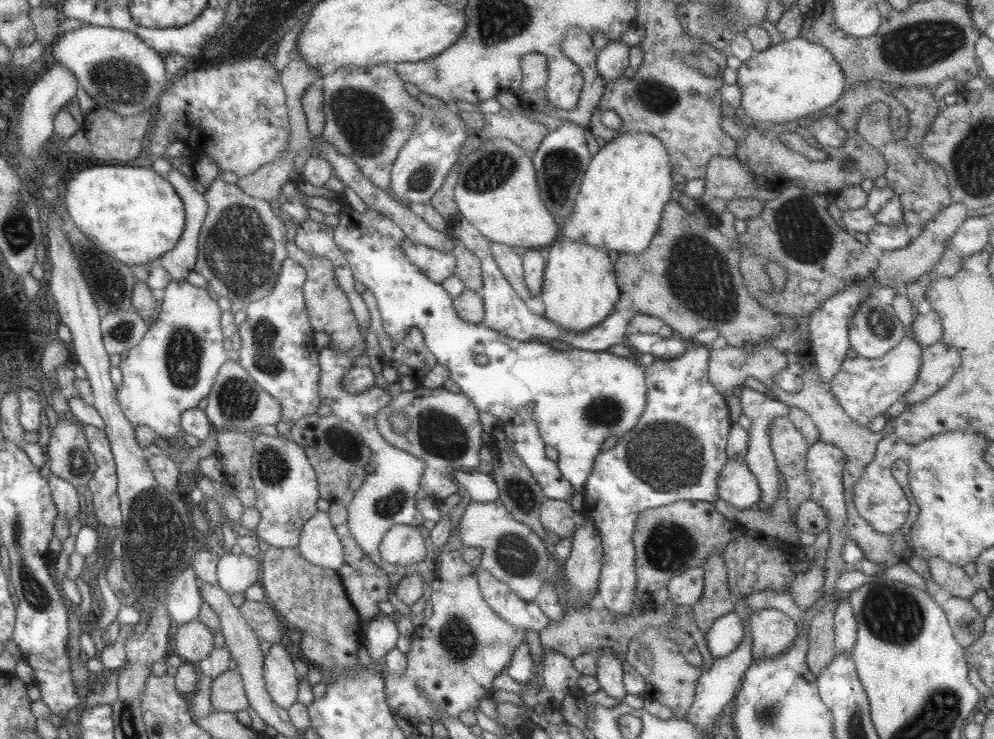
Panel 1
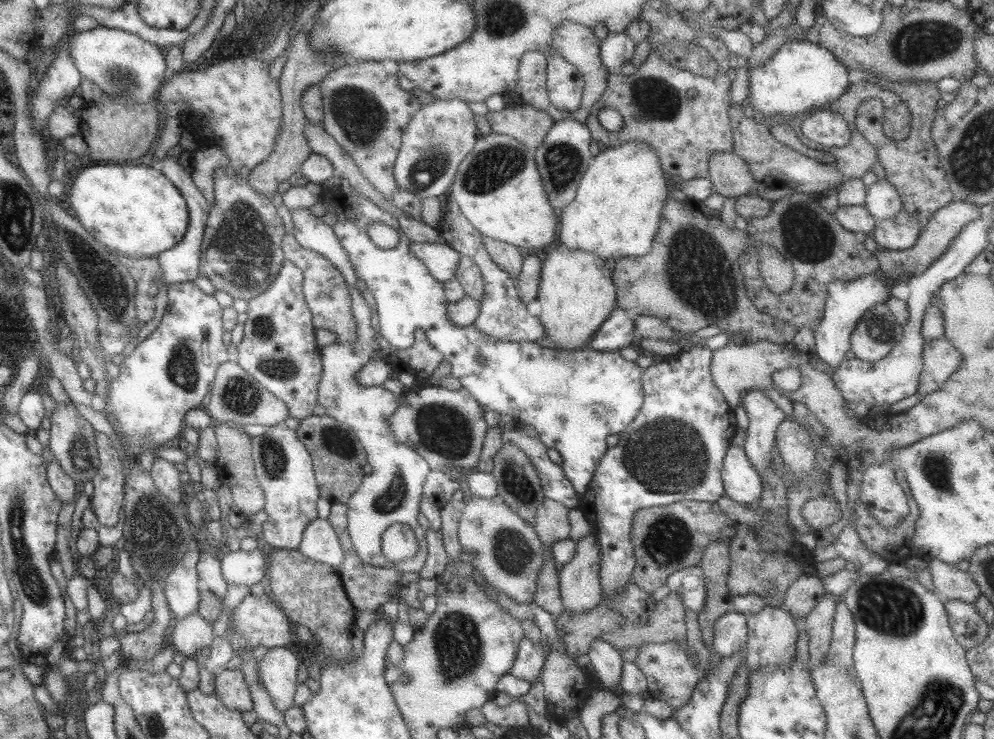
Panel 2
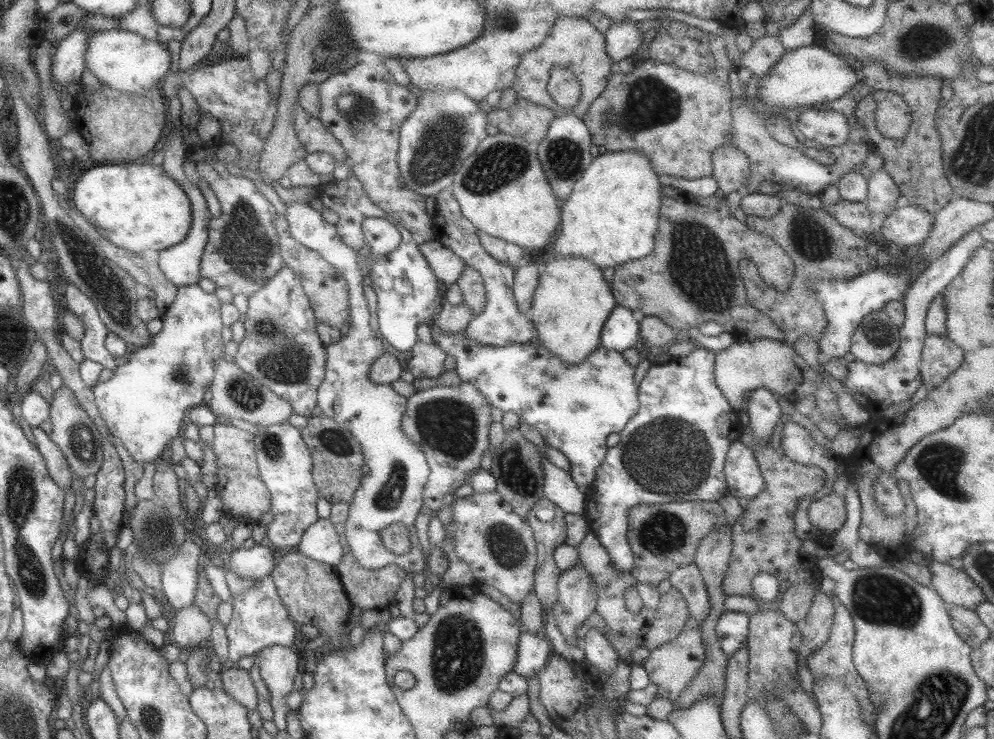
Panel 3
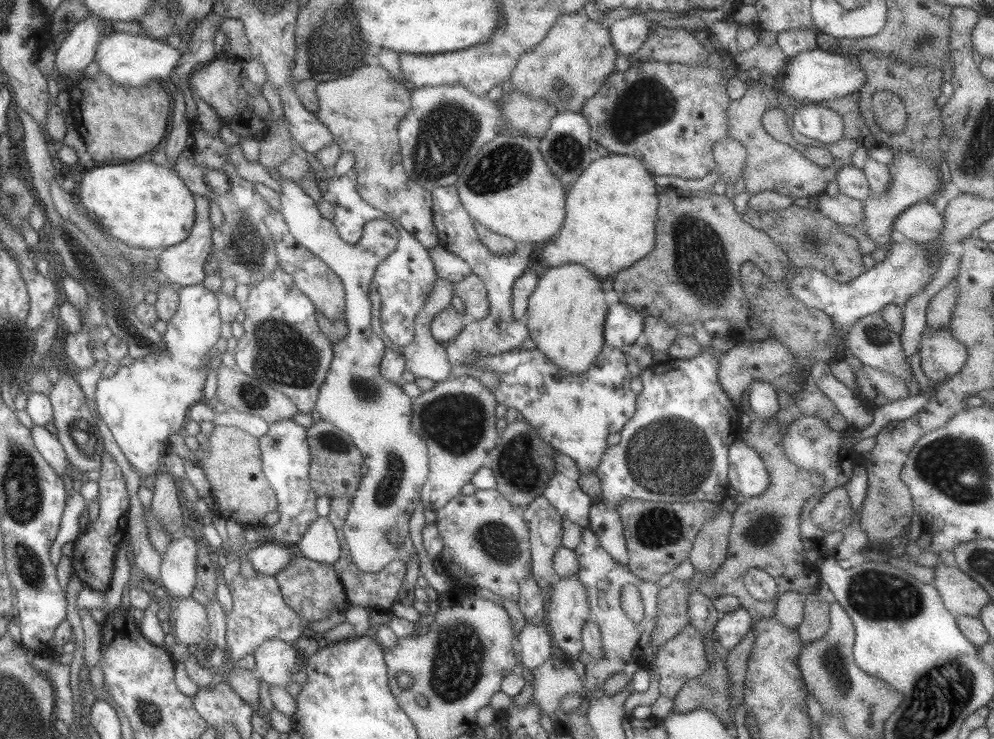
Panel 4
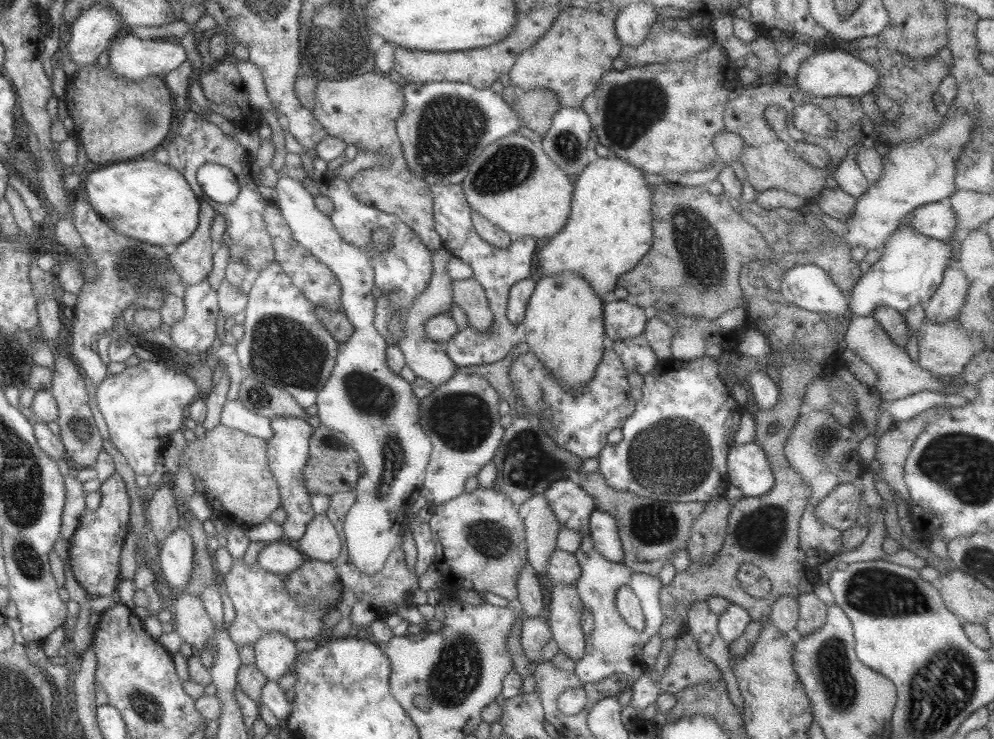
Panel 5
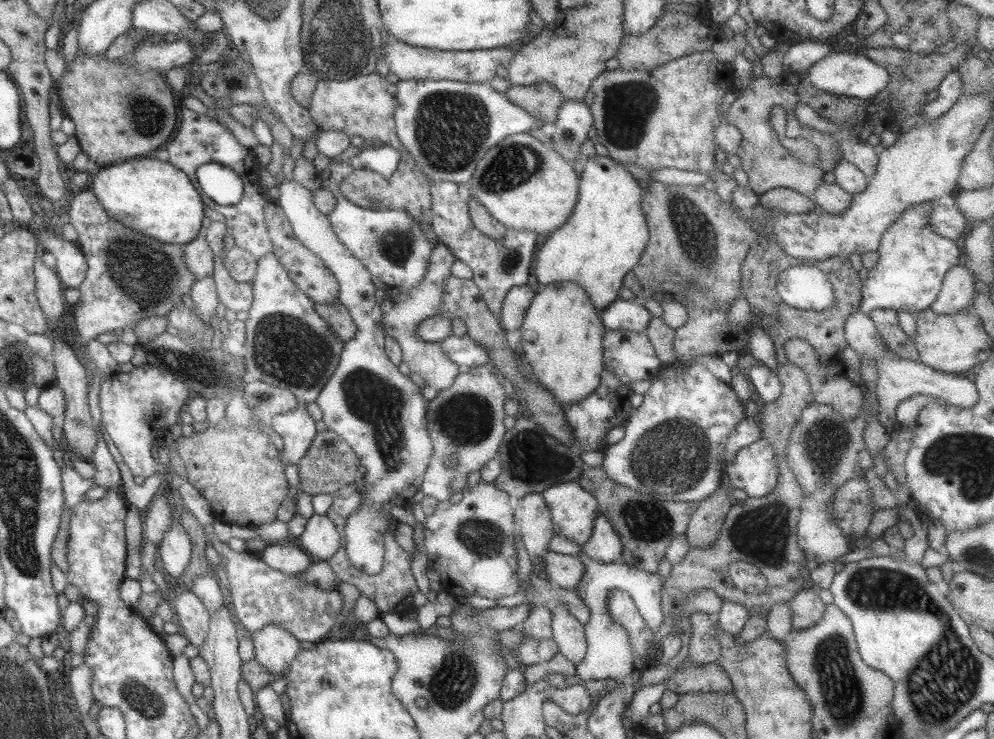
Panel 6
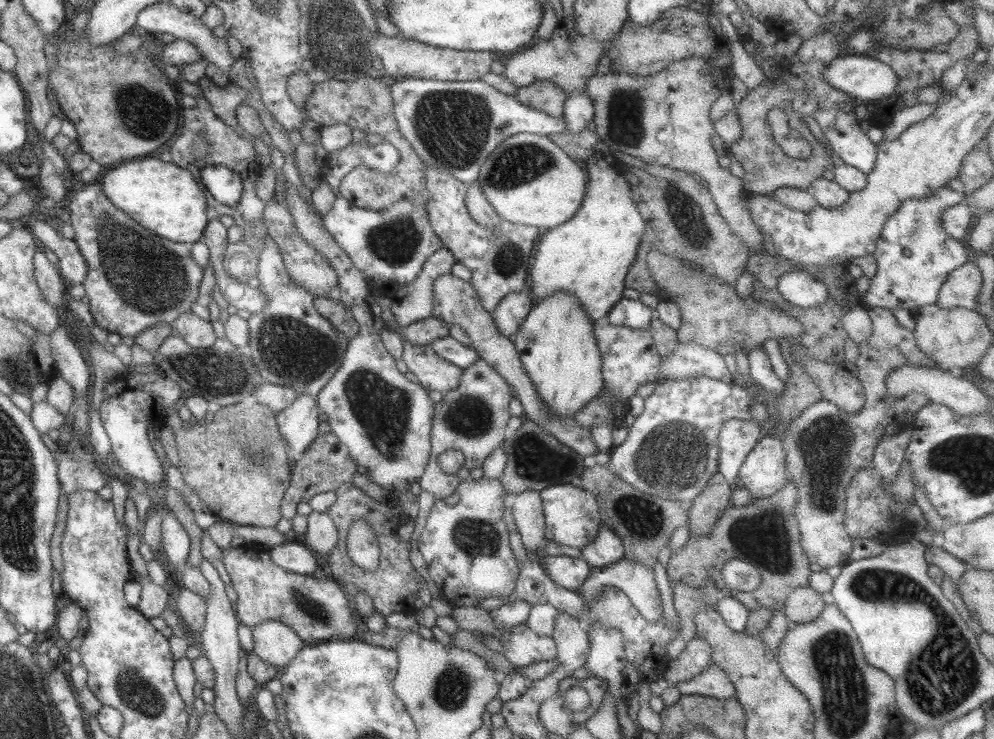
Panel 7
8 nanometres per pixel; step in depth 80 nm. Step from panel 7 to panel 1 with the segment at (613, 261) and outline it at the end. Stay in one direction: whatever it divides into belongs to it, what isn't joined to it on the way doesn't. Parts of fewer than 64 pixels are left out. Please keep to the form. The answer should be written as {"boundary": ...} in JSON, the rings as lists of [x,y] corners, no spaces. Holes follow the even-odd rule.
{"boundary":[[[634,132],[607,141],[590,158],[574,202],[574,211],[559,227],[560,237],[601,248],[604,251],[616,250],[619,254],[638,254],[658,231],[663,207],[669,201],[671,189],[675,188],[676,179],[671,174],[669,155],[656,136],[648,132]]]}

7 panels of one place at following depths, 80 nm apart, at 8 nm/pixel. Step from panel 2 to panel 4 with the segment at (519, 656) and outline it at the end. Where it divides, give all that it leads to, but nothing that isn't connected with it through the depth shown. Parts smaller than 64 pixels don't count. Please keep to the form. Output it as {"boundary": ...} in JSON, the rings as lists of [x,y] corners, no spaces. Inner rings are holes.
{"boundary":[[[545,623],[523,625],[516,638],[521,646],[519,656],[525,670],[532,671],[553,655],[553,642]]]}

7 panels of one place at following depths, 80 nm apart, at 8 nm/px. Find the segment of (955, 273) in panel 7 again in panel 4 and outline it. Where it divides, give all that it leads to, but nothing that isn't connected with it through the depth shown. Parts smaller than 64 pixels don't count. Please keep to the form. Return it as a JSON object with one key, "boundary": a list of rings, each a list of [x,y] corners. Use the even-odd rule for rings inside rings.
{"boundary":[[[952,280],[945,287],[935,293],[927,305],[926,325],[931,329],[947,330],[952,310],[957,304],[957,283]]]}

